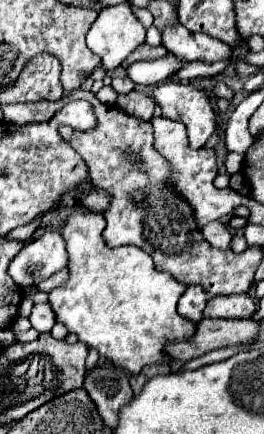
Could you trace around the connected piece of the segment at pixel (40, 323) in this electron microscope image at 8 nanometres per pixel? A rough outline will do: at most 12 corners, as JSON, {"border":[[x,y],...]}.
{"border":[[34,304],[28,320],[38,332],[50,332],[54,312]]}

